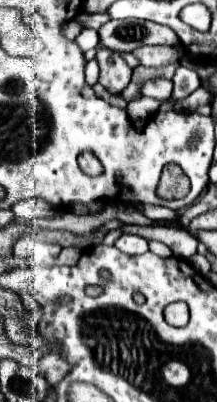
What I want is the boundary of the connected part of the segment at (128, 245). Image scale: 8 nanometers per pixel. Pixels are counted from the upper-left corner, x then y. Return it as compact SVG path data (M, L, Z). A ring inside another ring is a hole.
M122 235L118 241L116 241L116 247L126 253L126 255L142 255L148 251L148 241L142 239L140 235Z

